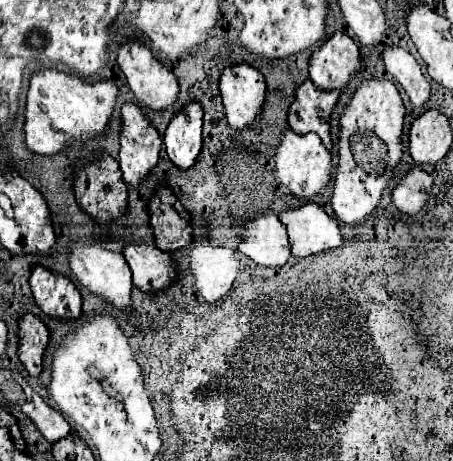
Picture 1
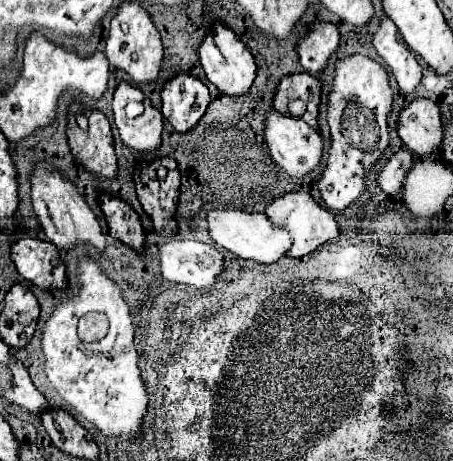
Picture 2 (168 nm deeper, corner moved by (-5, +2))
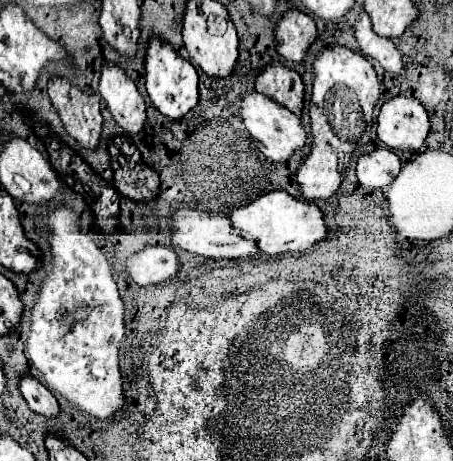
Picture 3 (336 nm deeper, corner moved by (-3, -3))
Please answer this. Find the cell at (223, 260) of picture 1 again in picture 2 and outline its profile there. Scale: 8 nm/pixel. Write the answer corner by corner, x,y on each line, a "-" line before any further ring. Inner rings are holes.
175,240
159,248
159,274
169,282
193,288
213,286
223,270
223,254
209,244

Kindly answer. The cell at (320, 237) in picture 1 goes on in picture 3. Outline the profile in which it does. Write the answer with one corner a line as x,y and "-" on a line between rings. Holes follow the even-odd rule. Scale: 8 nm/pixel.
287,191
265,193
249,205
235,209
229,217
237,227
237,233
243,237
257,239
261,251
269,257
277,257
283,253
303,253
327,237
327,227
321,209
315,203
295,199

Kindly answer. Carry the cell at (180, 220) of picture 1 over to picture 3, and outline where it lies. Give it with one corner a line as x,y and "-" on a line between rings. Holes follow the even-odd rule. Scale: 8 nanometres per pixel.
121,141
121,159
111,159
113,167
113,185
121,191
123,197
129,197
139,203
147,203
159,197
159,173
155,167
149,167
137,147
129,141

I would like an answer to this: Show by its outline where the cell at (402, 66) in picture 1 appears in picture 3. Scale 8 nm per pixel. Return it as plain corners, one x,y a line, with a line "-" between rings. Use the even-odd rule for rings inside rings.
361,13
357,23
355,23
355,35
357,35
357,43
361,47
361,51
369,57
373,57
375,61
379,61
379,65
393,75
401,75
403,73
403,59
401,53
397,51
397,47
393,45
391,39
387,37
379,37
375,35
373,27
371,27
371,19
367,13

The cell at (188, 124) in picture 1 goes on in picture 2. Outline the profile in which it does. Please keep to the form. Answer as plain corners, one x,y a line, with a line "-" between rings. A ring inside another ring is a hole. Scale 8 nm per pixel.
175,72
161,88
161,114
177,132
189,132
209,104
207,86
191,74

